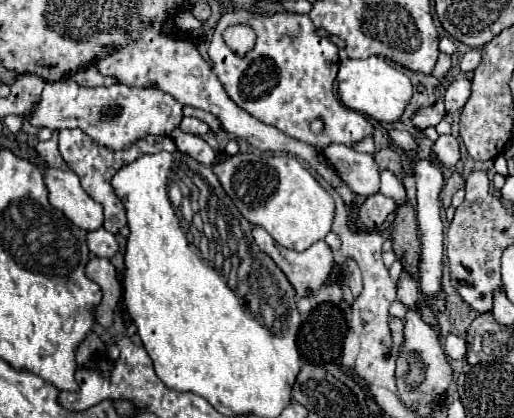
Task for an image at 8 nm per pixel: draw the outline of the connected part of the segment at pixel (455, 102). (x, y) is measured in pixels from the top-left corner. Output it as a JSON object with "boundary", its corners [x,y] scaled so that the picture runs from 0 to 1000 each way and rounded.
{"boundary":[[[887,189],[868,213],[864,251],[868,251],[868,261],[899,261],[911,232],[914,232],[914,194],[911,189]]]}

